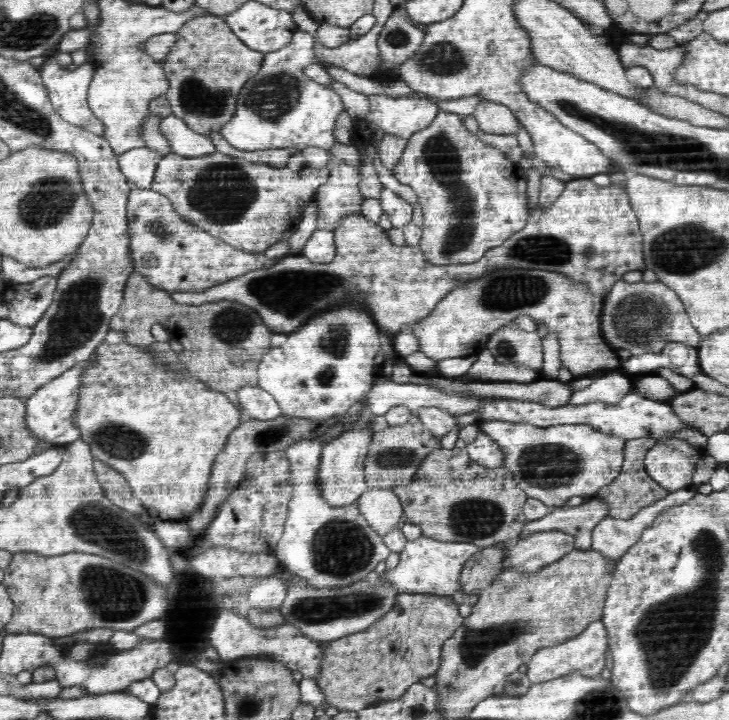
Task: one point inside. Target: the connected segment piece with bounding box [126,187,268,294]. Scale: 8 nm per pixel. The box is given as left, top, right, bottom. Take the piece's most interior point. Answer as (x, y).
(173, 255)

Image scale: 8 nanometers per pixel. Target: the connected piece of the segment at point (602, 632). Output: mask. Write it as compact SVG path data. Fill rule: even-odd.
M602 620L591 622L580 634L558 643L556 646L542 647L532 655L527 663L527 677L532 684L560 678L568 672L580 671L584 677L600 676L606 664L606 650L609 647L608 633Z

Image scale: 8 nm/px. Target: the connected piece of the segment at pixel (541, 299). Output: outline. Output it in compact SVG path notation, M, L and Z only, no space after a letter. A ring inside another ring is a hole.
M499 269L446 294L445 300L428 317L408 327L418 338L421 351L438 361L480 354L499 327L527 314L547 326L548 334L557 333L561 365L568 368L575 378L580 378L620 366L620 358L602 338L604 305L605 299L595 295L584 280L571 279L569 275L554 271Z

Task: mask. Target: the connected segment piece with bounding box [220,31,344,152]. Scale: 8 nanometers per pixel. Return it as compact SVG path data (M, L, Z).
M298 31L290 45L265 54L258 74L239 92L234 116L220 128L230 146L238 150L296 148L301 152L310 146L329 149L333 145L332 134L344 104L337 92L304 75L306 66L318 62L313 52L315 42L313 34Z

